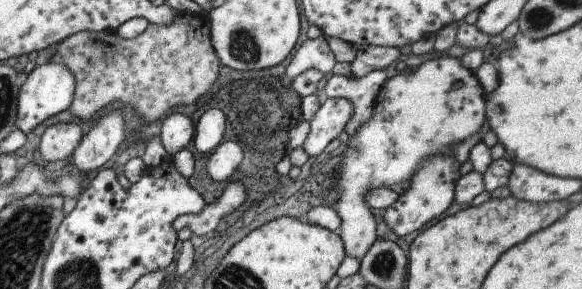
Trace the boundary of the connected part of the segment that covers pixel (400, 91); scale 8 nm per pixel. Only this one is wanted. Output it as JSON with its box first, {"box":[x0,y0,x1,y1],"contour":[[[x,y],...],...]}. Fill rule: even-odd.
{"box":[334,53,485,261],"contour":[[[447,53],[427,60],[415,70],[404,71],[387,80],[376,97],[372,118],[360,128],[355,138],[350,138],[342,162],[334,169],[337,172],[336,177],[339,178],[335,190],[340,194],[334,209],[342,219],[338,233],[346,255],[361,261],[375,240],[379,239],[375,217],[369,211],[369,205],[364,198],[369,190],[390,188],[391,185],[399,185],[405,181],[410,183],[416,167],[433,154],[449,154],[455,158],[449,150],[449,145],[459,143],[480,131],[485,117],[485,93],[477,76],[474,71],[467,69],[459,58],[451,57]]]}

